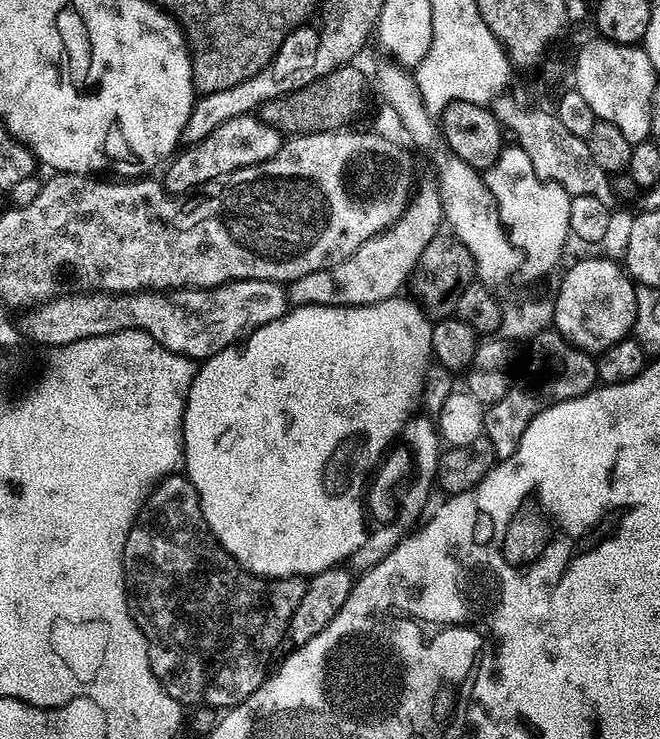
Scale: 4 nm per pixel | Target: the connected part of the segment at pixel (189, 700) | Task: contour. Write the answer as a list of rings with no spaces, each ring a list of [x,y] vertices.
[[[133,527],[124,547],[124,578],[128,594],[128,609],[132,611],[134,622],[140,627],[146,638],[150,666],[154,670],[158,682],[164,687],[166,694],[170,694],[170,698],[177,700],[181,706],[200,704],[196,706],[207,706],[212,710],[217,710],[216,708],[227,710],[236,704],[241,704],[246,698],[250,698],[250,694],[254,694],[254,690],[258,690],[258,686],[262,686],[262,682],[269,675],[268,663],[271,662],[272,655],[275,654],[276,647],[280,644],[280,639],[282,641],[285,639],[288,623],[294,610],[298,610],[298,602],[302,602],[302,594],[306,594],[305,577],[282,576],[265,579],[262,576],[255,576],[242,567],[224,548],[220,552],[216,552],[216,548],[208,548],[208,552],[204,552],[204,548],[196,548],[196,556],[192,556],[192,560],[172,560],[172,564],[160,564],[160,568],[156,568],[156,564],[152,564],[152,572],[140,572],[140,536],[144,536],[144,532],[139,532]]]

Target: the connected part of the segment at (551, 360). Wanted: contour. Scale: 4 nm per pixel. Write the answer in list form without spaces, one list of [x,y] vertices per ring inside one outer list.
[[[543,330],[531,337],[532,373],[521,384],[513,383],[500,401],[487,405],[484,415],[483,439],[490,442],[497,461],[510,458],[518,450],[518,442],[526,426],[542,410],[561,400],[585,396],[597,387],[596,362],[591,355],[575,348],[555,330]]]

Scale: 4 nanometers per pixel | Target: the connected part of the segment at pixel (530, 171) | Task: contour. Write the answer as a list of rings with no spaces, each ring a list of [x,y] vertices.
[[[518,146],[505,147],[500,157],[483,173],[484,184],[492,195],[493,202],[497,208],[498,218],[501,226],[507,232],[507,238],[514,246],[530,250],[532,258],[532,270],[544,272],[546,268],[554,268],[560,264],[560,255],[564,252],[564,243],[570,240],[568,230],[568,219],[570,211],[570,197],[566,190],[562,190],[557,184],[547,184],[540,180],[526,154]]]

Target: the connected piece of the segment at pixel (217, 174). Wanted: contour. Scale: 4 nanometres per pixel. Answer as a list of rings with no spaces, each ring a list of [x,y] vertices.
[[[256,114],[233,117],[199,144],[187,147],[184,153],[181,151],[167,165],[169,168],[166,187],[173,194],[188,194],[193,190],[203,189],[212,180],[221,180],[240,168],[273,160],[279,154],[281,143],[282,134],[276,128],[261,121]]]

